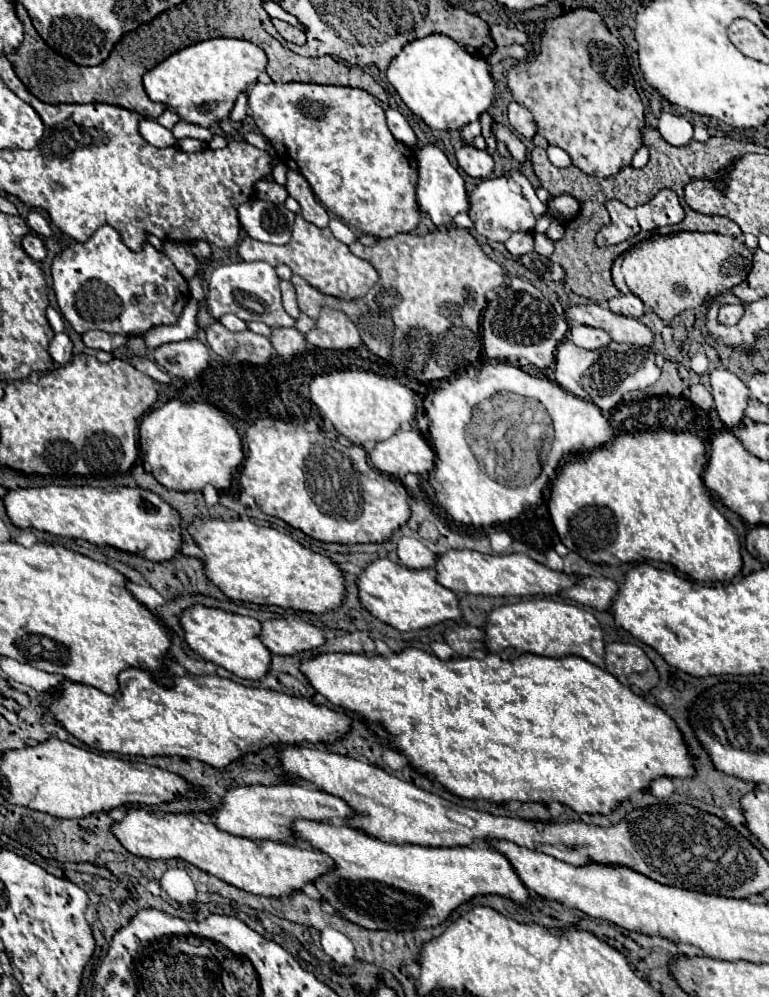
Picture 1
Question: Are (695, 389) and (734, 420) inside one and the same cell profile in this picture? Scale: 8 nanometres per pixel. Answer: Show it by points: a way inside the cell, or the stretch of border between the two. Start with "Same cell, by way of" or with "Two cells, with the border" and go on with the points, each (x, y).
Two cells, with the border (707, 384), (710, 387), (714, 408)

